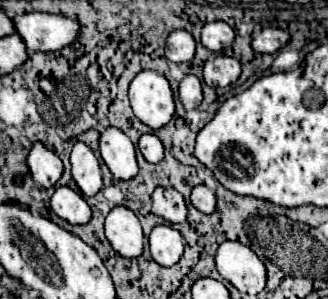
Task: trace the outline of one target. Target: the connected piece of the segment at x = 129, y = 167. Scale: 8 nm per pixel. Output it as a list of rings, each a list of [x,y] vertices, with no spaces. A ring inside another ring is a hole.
[[[106,128],[100,134],[100,156],[110,172],[120,180],[132,180],[138,174],[136,150],[130,138],[118,128]]]

